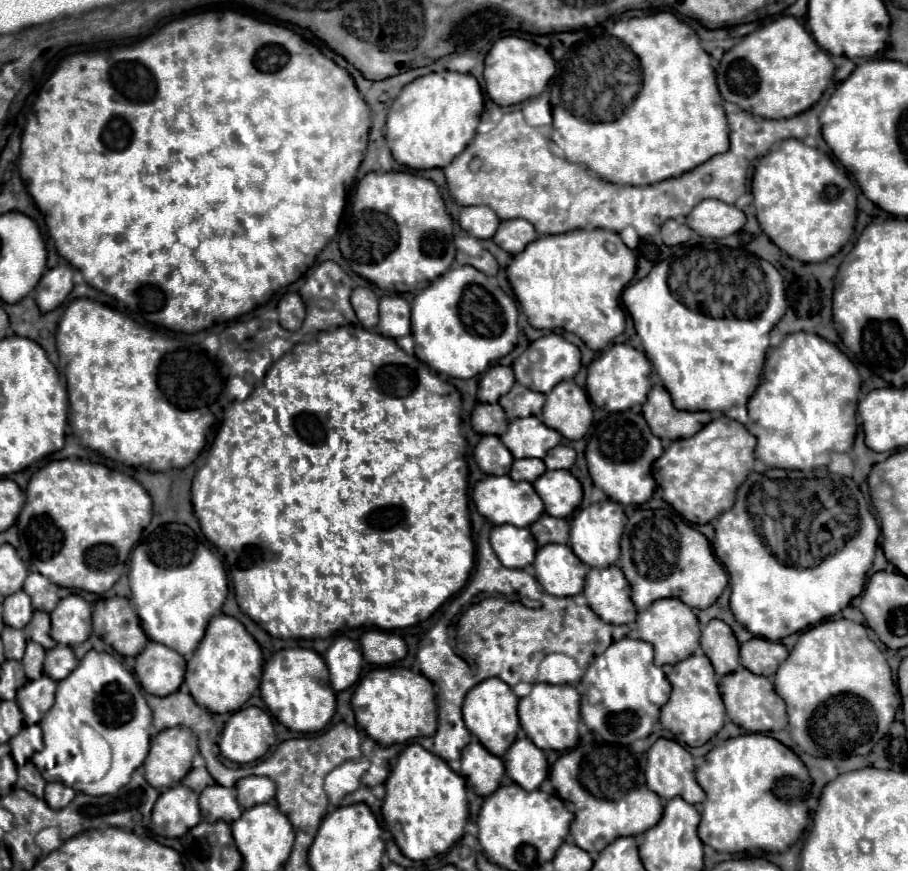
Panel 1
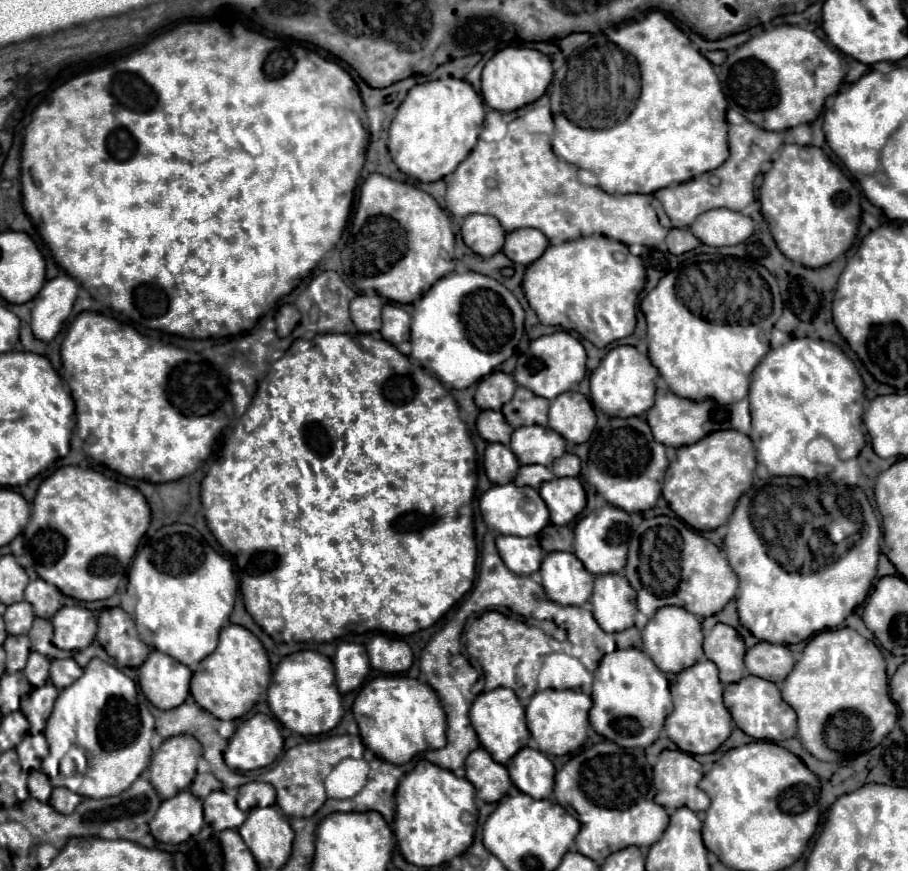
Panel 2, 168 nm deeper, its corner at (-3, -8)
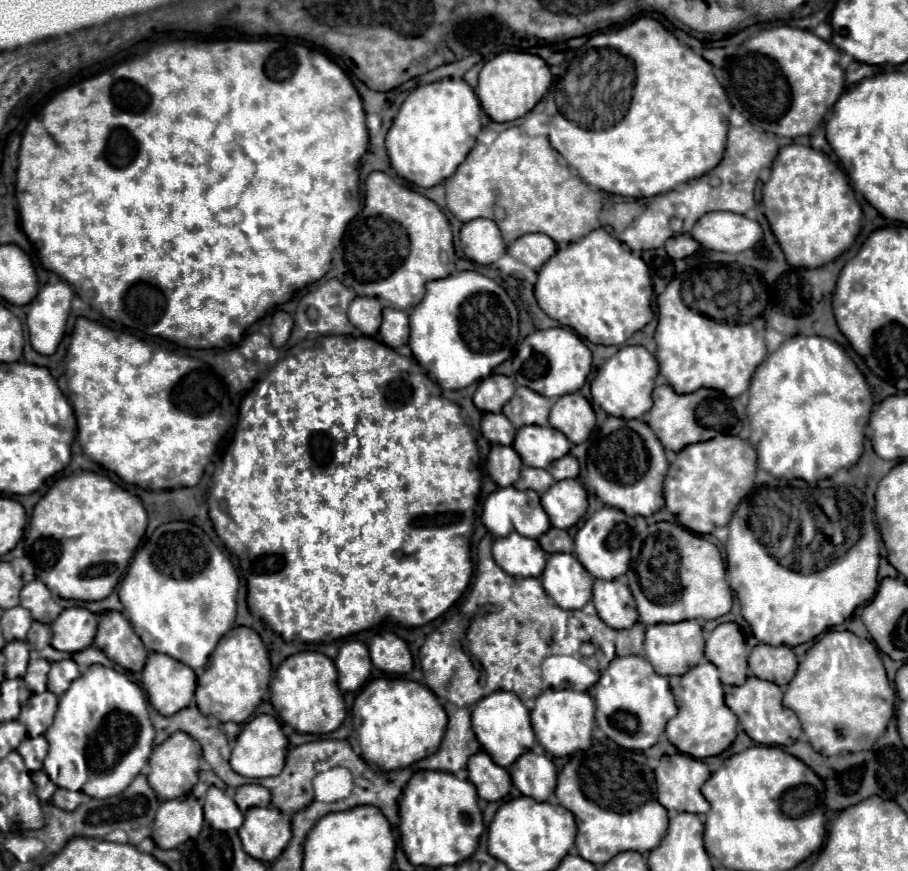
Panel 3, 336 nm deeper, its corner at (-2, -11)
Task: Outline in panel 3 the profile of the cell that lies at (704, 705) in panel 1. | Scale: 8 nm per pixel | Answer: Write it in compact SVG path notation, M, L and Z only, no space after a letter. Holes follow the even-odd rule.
M704 661L696 667L692 667L688 673L684 673L676 685L672 685L672 695L678 707L676 717L668 721L666 735L668 741L678 747L678 751L704 759L712 755L720 755L724 749L730 747L730 743L736 739L736 727L738 719L736 715L724 705L724 691L720 683L720 673L716 665L710 661Z

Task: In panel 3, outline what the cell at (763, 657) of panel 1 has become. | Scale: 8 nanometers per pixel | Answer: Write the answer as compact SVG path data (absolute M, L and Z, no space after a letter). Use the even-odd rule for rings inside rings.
M760 643L752 649L748 657L748 667L752 675L772 681L780 687L786 687L796 673L798 661L790 647L784 647L784 645L772 647L772 645Z

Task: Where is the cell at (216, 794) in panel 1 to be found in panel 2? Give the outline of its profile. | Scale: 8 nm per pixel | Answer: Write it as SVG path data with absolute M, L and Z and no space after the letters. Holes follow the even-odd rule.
M215 790L203 800L203 812L205 822L215 830L239 828L247 818L247 812L243 812L235 798L223 790Z

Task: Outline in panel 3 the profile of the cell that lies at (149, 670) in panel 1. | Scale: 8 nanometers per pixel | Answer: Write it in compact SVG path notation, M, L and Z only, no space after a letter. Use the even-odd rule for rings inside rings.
M150 653L142 671L142 685L150 705L160 715L174 715L190 705L196 689L196 675L188 665L168 655Z

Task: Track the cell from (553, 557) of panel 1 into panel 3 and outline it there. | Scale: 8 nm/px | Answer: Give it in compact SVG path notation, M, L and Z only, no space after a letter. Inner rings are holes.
M573 554L550 555L540 581L546 593L562 609L582 609L592 599L594 577Z

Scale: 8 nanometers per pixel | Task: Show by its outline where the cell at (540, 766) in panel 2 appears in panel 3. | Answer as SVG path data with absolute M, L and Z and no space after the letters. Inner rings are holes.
M528 751L516 759L516 769L512 763L508 771L512 781L516 777L514 785L520 789L520 793L536 801L548 801L556 789L556 767L546 755Z

